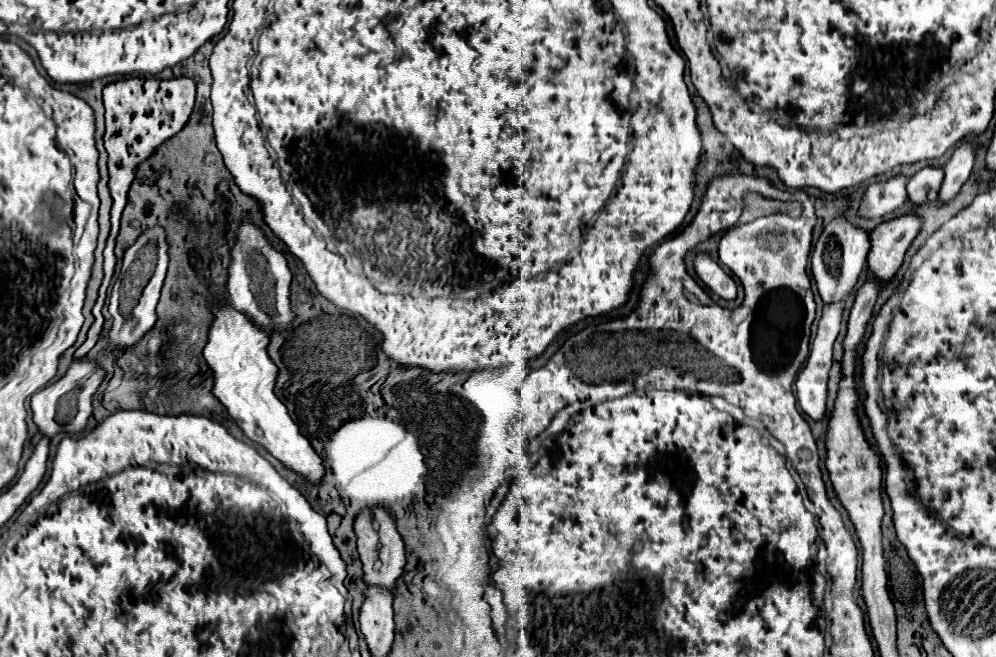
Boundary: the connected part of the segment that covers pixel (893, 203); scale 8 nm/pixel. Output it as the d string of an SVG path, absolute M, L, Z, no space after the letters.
M902 173L868 185L858 213L862 217L880 217L892 213L908 199L906 185L908 185L908 177Z

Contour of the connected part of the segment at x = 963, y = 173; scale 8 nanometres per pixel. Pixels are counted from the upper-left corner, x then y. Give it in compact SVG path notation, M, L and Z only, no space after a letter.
M962 143L950 157L950 161L944 167L944 183L940 187L940 201L950 201L962 187L962 183L968 179L976 153L980 151L980 145L976 143Z

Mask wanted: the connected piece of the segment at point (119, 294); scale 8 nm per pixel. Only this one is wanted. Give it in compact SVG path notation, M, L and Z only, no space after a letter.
M162 225L148 227L142 231L142 235L136 239L136 243L124 253L120 277L116 279L112 293L110 293L110 305L108 311L112 315L112 329L110 329L110 349L116 347L130 347L134 345L154 323L156 323L156 303L160 299L162 281L166 277L168 267L168 241L166 231Z

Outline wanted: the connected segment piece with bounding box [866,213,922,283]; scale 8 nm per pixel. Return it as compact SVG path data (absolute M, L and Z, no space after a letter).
M904 213L900 217L894 217L890 221L880 223L870 233L870 253L868 253L868 275L880 279L880 283L886 283L894 277L898 267L902 265L904 253L914 241L922 227L922 219L916 213Z

